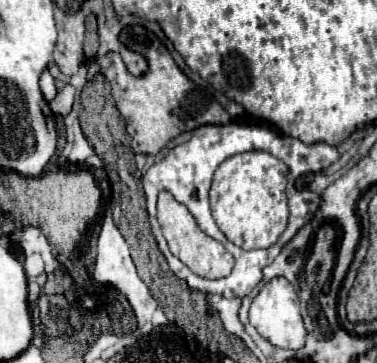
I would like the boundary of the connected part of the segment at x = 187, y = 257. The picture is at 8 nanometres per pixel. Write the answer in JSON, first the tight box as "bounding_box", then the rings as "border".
{"bounding_box":[158,195,232,279],"border":[[[160,195],[158,197],[158,223],[162,227],[162,233],[168,241],[170,251],[190,267],[190,271],[194,271],[200,277],[206,279],[222,279],[232,271],[232,255],[228,255],[228,251],[224,249],[222,243],[218,243],[216,239],[212,239],[210,235],[206,235],[196,219],[190,215],[190,211],[178,203],[172,195]]]}

